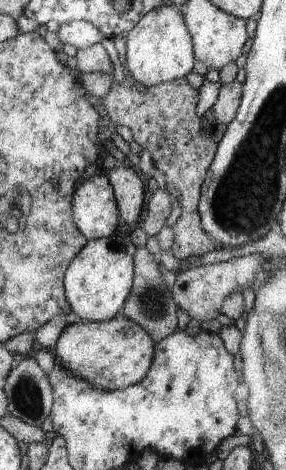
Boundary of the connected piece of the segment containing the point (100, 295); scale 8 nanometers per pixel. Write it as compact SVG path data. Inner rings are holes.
M112 235L98 240L87 240L84 248L72 259L66 269L63 285L65 297L82 321L109 321L120 314L130 294L134 278L134 253L137 249L130 238Z

